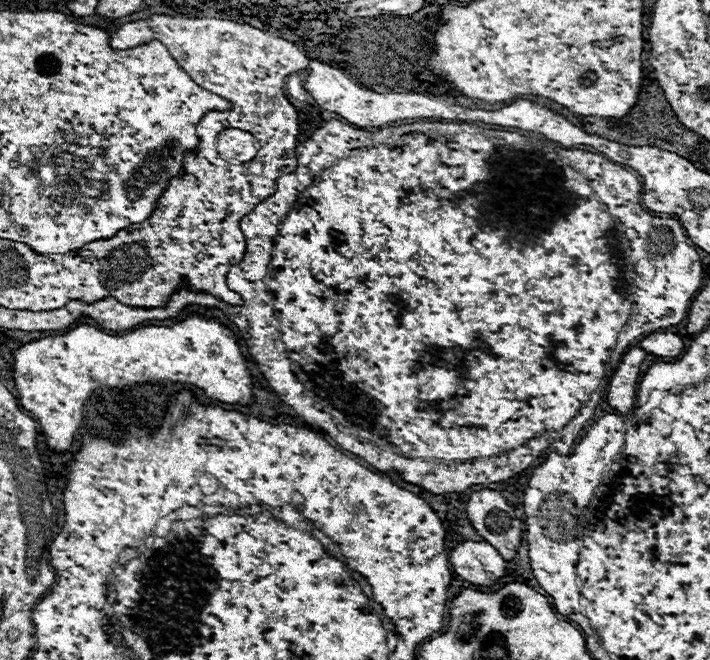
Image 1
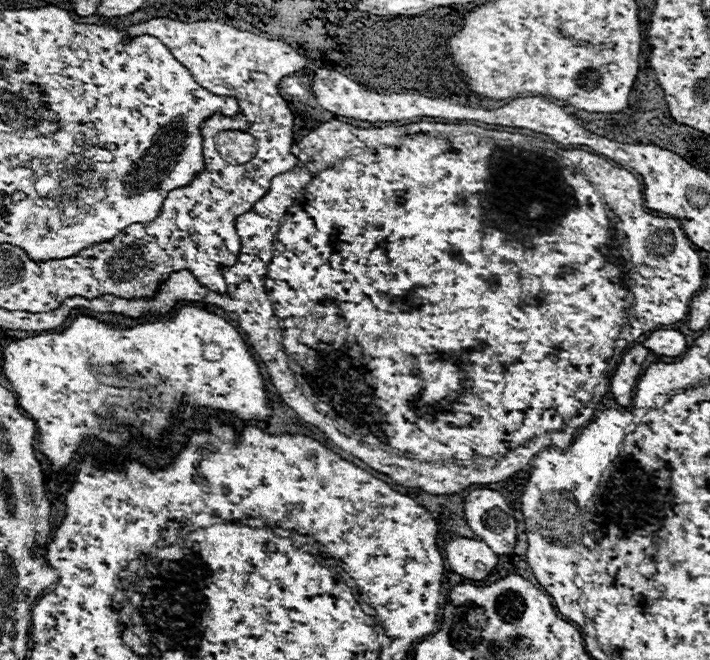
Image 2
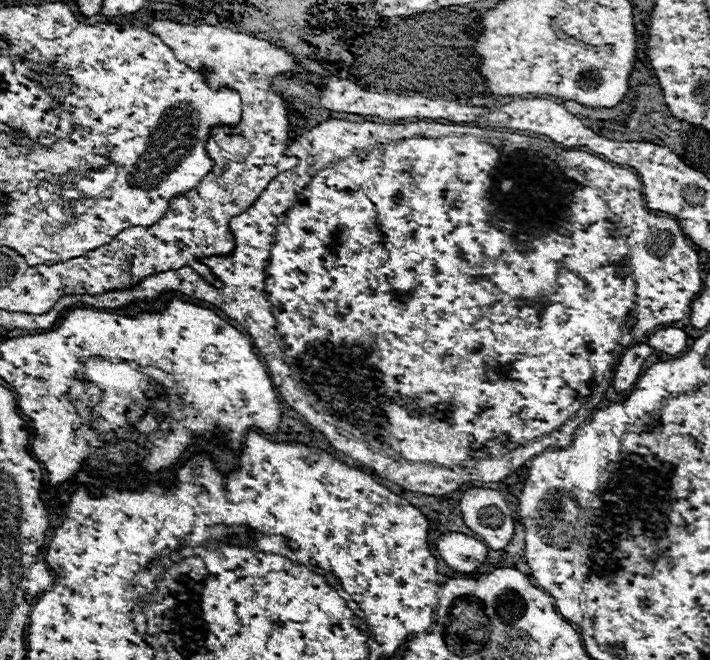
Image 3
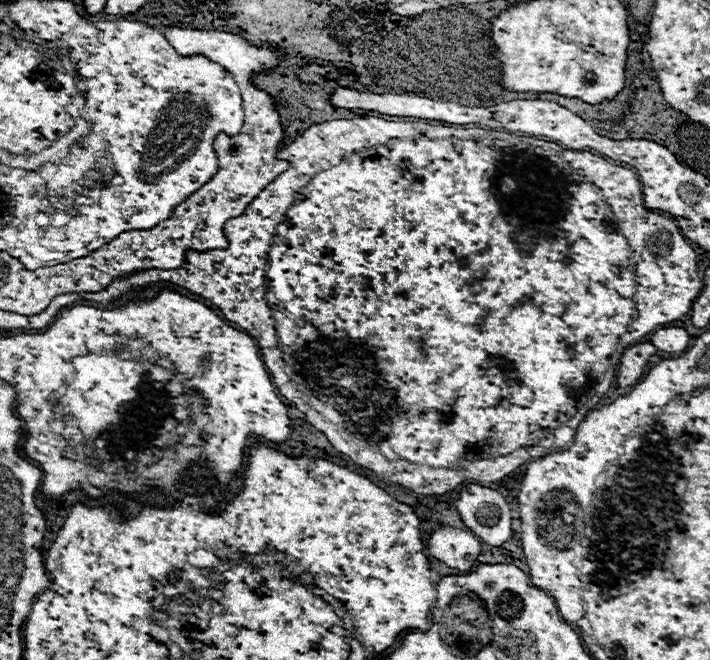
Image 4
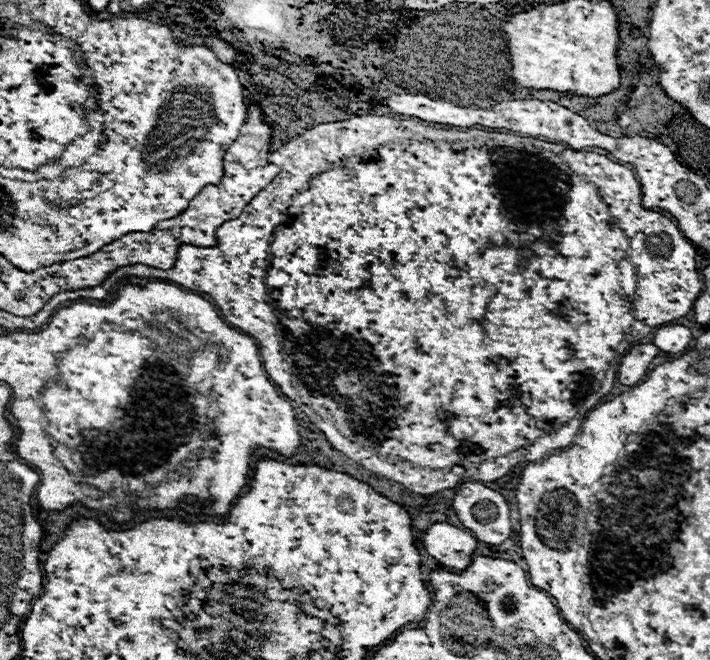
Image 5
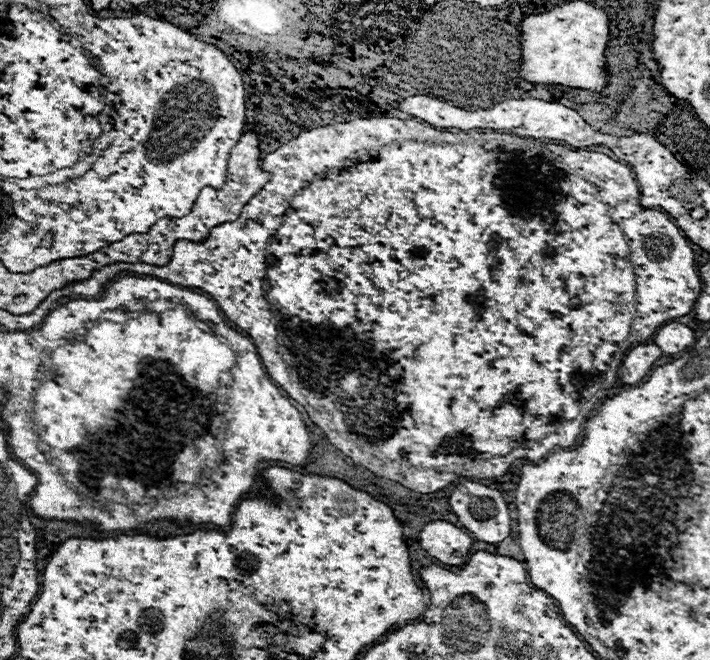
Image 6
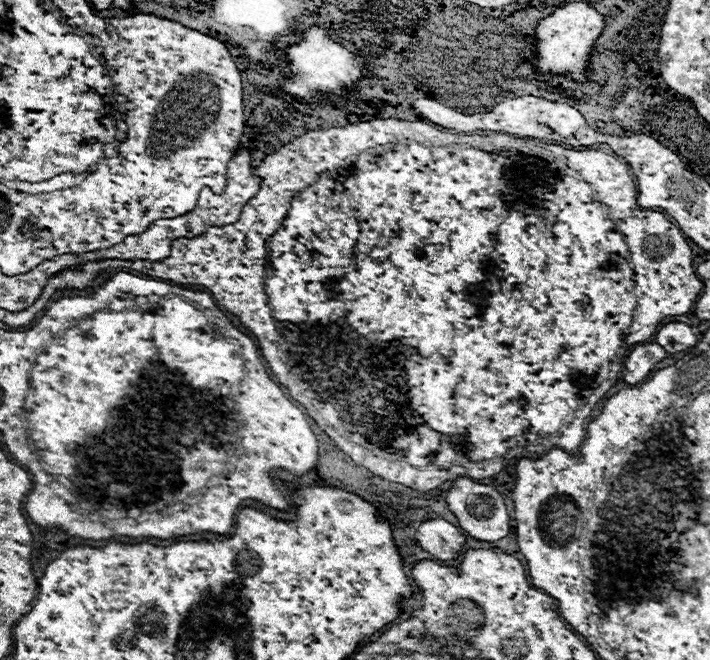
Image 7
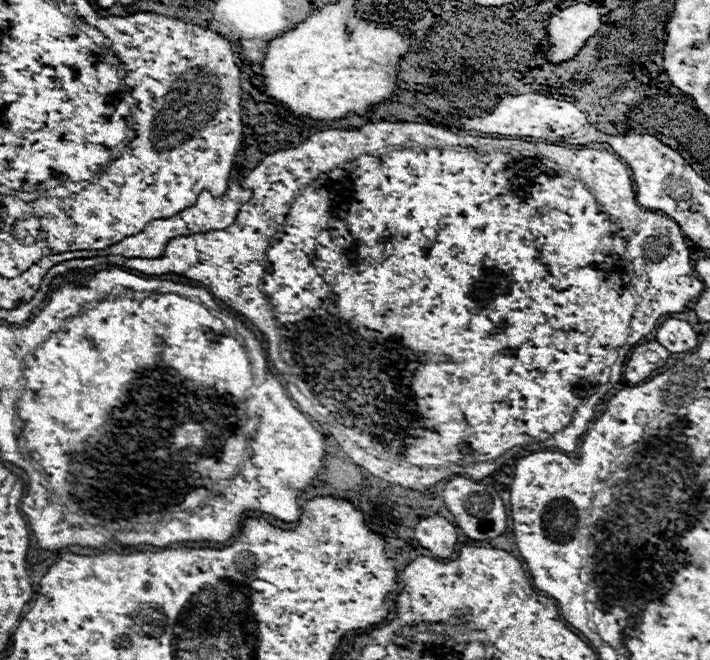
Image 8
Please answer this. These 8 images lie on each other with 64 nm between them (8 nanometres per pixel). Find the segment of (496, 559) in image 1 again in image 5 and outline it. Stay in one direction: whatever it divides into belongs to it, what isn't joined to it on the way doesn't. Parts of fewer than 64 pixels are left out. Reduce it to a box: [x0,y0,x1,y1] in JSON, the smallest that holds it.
[422,522,478,570]

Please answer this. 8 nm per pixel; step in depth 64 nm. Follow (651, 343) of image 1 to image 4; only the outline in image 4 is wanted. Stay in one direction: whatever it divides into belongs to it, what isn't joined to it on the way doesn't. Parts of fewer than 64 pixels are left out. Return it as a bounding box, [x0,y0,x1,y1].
[650,326,690,352]

